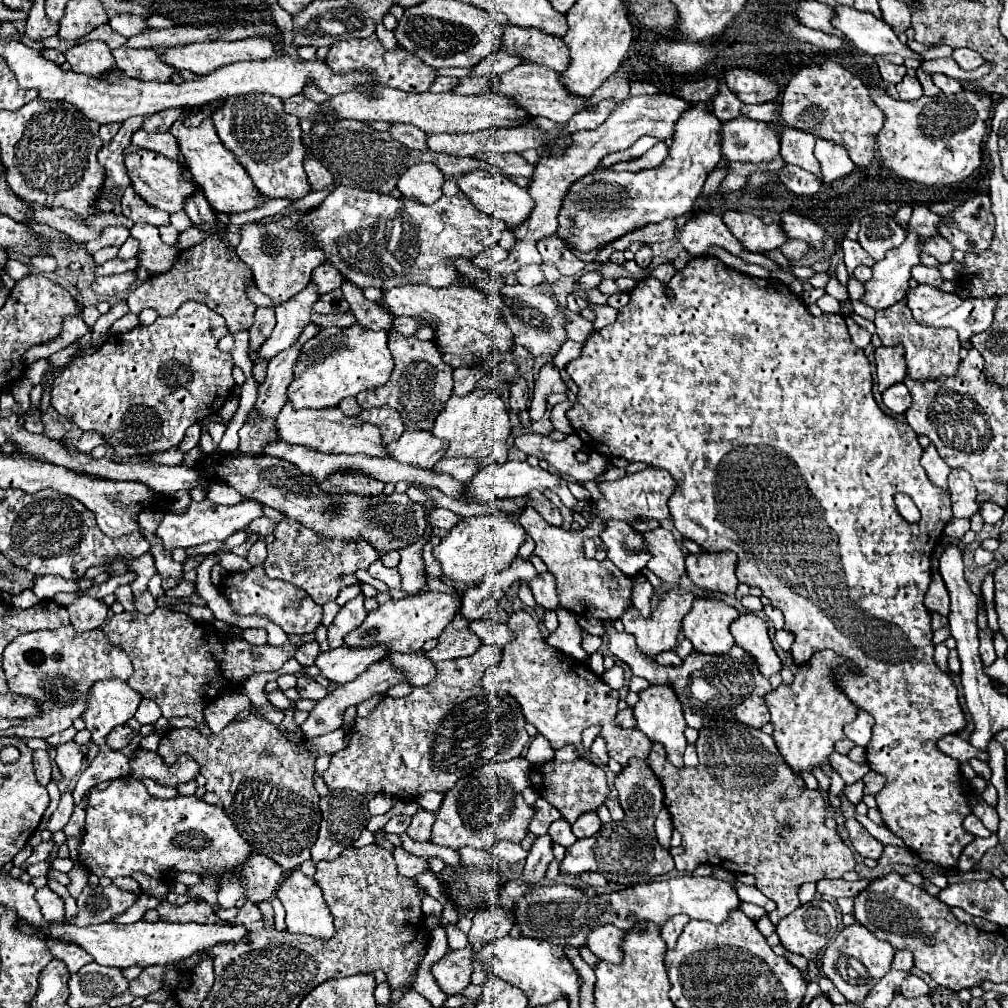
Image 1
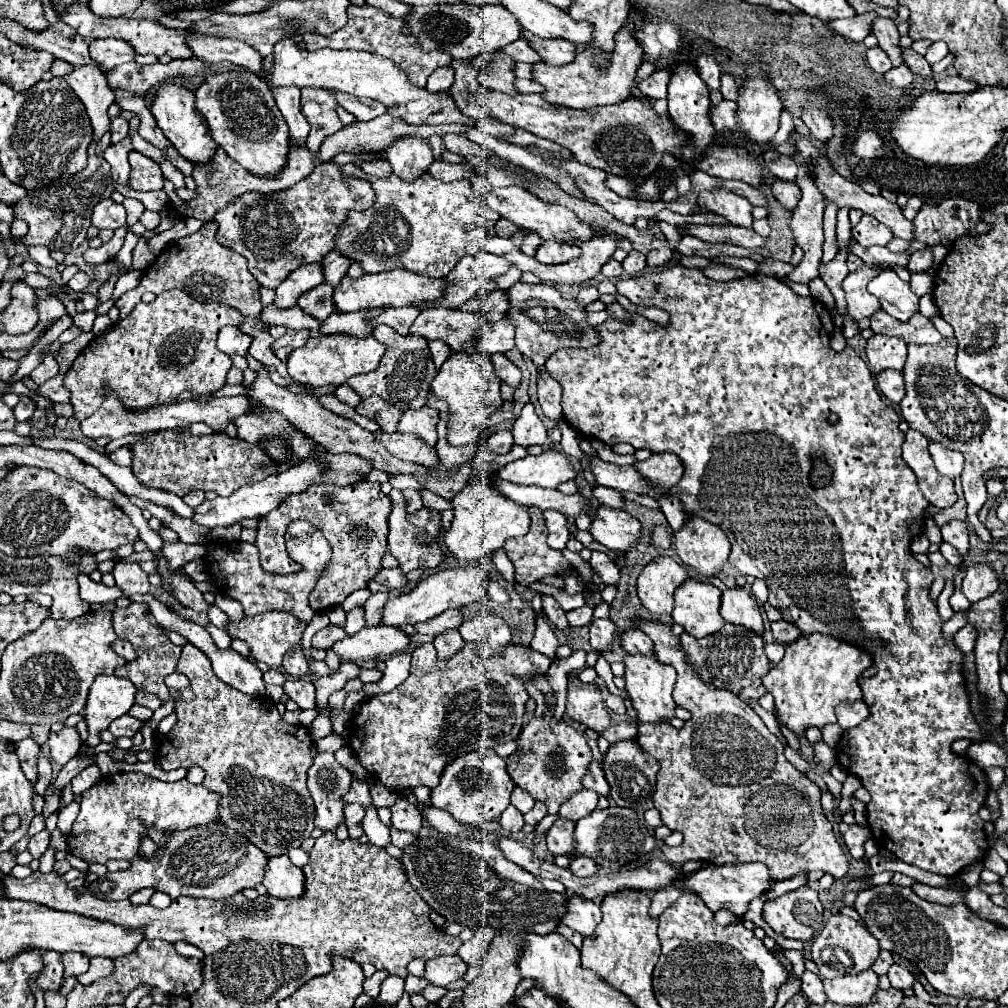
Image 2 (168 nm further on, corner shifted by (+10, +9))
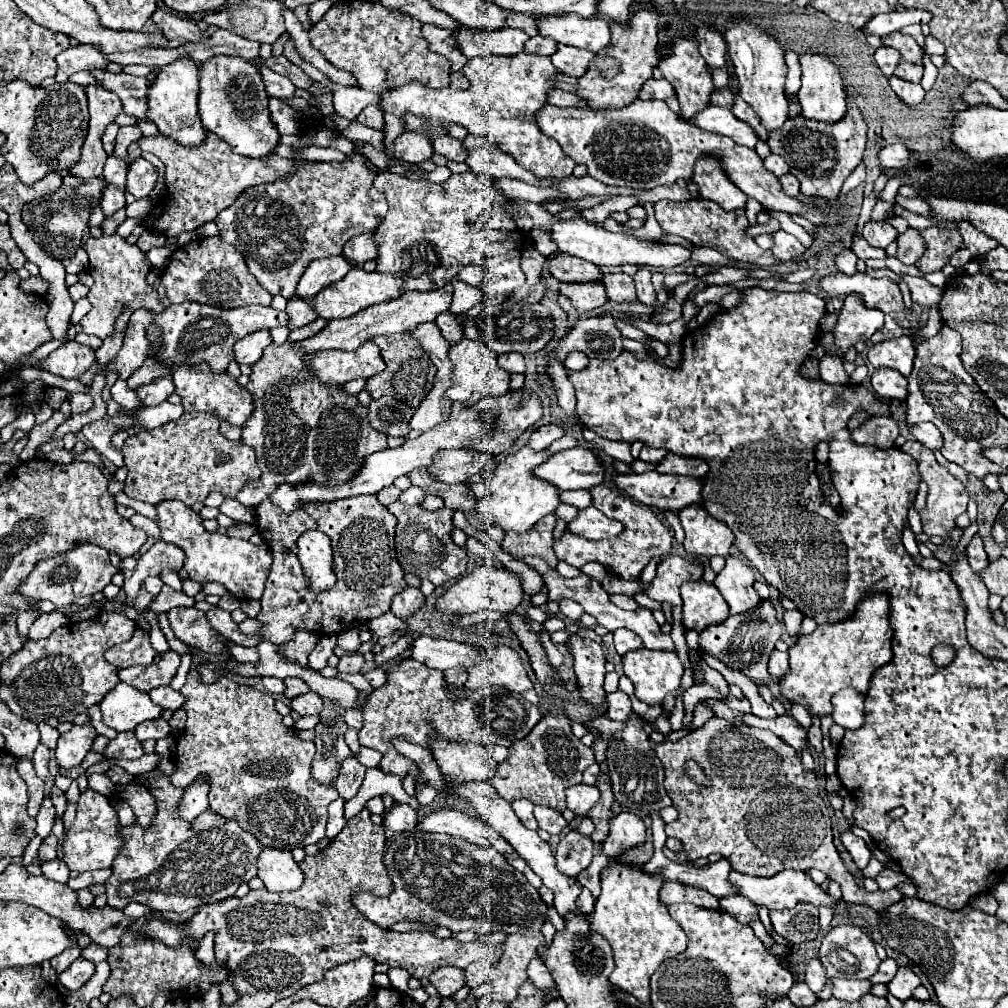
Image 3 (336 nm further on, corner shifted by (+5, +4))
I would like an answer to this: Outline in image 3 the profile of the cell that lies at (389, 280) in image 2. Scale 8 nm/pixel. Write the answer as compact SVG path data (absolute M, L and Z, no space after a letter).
M353 268L349 270L349 274L345 278L341 278L339 282L331 284L329 288L321 290L317 296L307 298L315 312L325 318L325 320L333 320L333 318L349 318L353 314L357 314L363 308L369 308L373 304L381 304L381 302L389 302L401 296L401 278L393 278L391 274L381 274L381 272L365 272L363 268Z

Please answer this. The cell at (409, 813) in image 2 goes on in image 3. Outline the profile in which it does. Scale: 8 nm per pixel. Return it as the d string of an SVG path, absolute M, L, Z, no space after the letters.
M399 804L395 808L391 808L387 814L385 814L385 828L387 830L393 830L393 832L409 832L417 826L419 822L419 816L417 812L411 808L411 806L405 806L405 804Z

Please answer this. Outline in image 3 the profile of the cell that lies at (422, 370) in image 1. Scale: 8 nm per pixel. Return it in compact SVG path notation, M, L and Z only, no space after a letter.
M391 334L391 336L377 336L373 338L373 342L379 346L381 356L387 364L387 368L381 374L375 374L371 378L367 378L365 390L369 392L369 396L373 400L381 398L381 396L393 396L401 402L405 402L411 408L417 408L425 396L429 394L429 390L433 388L435 382L435 366L429 360L429 356L425 354L425 350L421 350L419 342L415 342L411 336L407 334Z

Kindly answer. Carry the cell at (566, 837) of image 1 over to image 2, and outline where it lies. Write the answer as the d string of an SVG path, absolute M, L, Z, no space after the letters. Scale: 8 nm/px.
M558 819L546 833L546 845L548 851L556 857L556 855L568 855L574 857L576 855L576 841L574 841L574 827L576 823L568 821L568 819Z

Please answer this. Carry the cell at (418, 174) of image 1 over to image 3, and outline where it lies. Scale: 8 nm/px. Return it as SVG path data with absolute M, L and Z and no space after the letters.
M403 132L395 140L393 152L395 152L397 158L401 158L405 162L421 164L421 162L431 160L431 156L433 156L433 144L421 132Z

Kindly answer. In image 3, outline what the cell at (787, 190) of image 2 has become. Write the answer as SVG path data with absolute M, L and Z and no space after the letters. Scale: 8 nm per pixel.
M785 174L783 178L779 178L783 192L789 196L799 196L799 180L793 174Z

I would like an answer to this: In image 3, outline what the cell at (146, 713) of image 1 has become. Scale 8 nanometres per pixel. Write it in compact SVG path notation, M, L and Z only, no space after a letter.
M159 686L157 690L151 690L149 698L159 706L163 706L165 710L177 710L185 702L185 698L179 692L175 692L171 686Z

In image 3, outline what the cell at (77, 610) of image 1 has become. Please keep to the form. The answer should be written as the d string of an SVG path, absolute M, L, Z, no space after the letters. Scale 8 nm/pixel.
M81 544L69 554L57 556L57 558L47 558L45 562L39 562L37 568L33 568L33 574L21 582L17 592L25 598L33 598L37 602L41 600L51 600L51 602L61 602L61 608L71 608L73 602L81 596L101 592L109 584L109 576L115 574L117 568L111 566L109 562L109 552L93 546L93 544Z

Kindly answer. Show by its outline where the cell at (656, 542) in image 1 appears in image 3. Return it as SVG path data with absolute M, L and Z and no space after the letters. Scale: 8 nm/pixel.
M591 506L581 510L577 518L567 524L567 528L577 536L583 536L589 540L601 540L601 538L613 538L621 534L623 524L613 518L605 518L605 514L601 514L595 506Z

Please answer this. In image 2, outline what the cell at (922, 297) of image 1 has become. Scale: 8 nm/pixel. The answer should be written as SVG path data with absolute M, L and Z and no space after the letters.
M880 271L868 283L868 291L878 297L882 309L888 315L896 317L902 323L906 323L918 311L918 297L894 271Z

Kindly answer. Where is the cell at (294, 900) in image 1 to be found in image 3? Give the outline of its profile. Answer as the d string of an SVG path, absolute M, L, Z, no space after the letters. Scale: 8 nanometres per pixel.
M263 848L257 860L259 878L269 892L293 892L303 884L303 872L289 850Z

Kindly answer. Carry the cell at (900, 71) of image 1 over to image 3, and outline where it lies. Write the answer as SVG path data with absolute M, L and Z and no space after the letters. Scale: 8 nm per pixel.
M881 46L881 48L875 52L875 62L877 62L879 70L881 70L887 78L889 78L889 76L893 76L893 70L895 70L895 66L897 66L899 58L901 58L901 54L899 54L895 48Z

